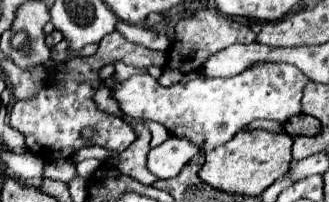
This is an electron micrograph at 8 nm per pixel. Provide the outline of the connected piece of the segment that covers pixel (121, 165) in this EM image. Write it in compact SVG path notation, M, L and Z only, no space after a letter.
M134 119L130 123L136 131L136 141L118 155L118 169L144 185L152 185L158 177L146 169L146 155L150 151L150 131L142 119Z

